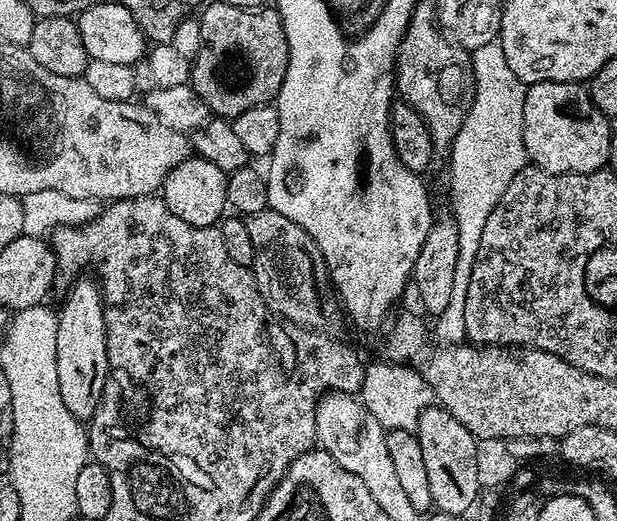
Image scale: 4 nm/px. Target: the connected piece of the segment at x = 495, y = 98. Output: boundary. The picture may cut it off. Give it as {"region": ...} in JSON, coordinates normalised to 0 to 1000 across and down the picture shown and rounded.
{"region":[[[802,77],[784,84],[784,92],[771,92],[759,111],[765,144],[765,194],[754,205],[754,226],[746,238],[744,253],[728,274],[729,282],[729,395],[733,417],[742,438],[742,505],[736,516],[733,566],[736,580],[749,580],[749,564],[759,568],[759,545],[765,530],[765,507],[771,499],[771,484],[778,476],[778,453],[784,453],[784,430],[791,430],[791,415],[804,399],[810,376],[817,376],[817,361],[830,353],[830,338],[856,317],[849,284],[849,184],[854,159],[844,157],[841,136],[827,129],[820,106],[820,88]]]}

